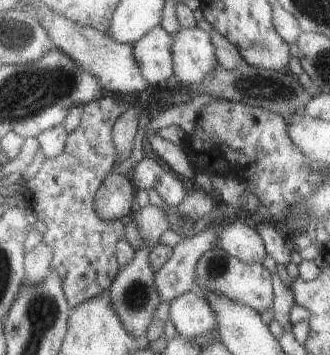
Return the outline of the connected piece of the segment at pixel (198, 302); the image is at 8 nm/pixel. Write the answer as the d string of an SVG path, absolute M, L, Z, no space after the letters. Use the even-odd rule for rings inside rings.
M193 289L171 302L171 321L179 335L190 339L217 333L217 314L207 297Z

